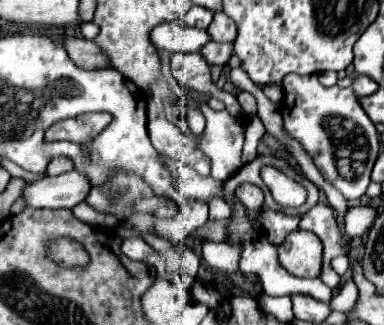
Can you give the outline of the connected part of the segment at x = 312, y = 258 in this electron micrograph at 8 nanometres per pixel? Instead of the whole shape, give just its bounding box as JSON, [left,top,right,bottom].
[278,230,322,278]

